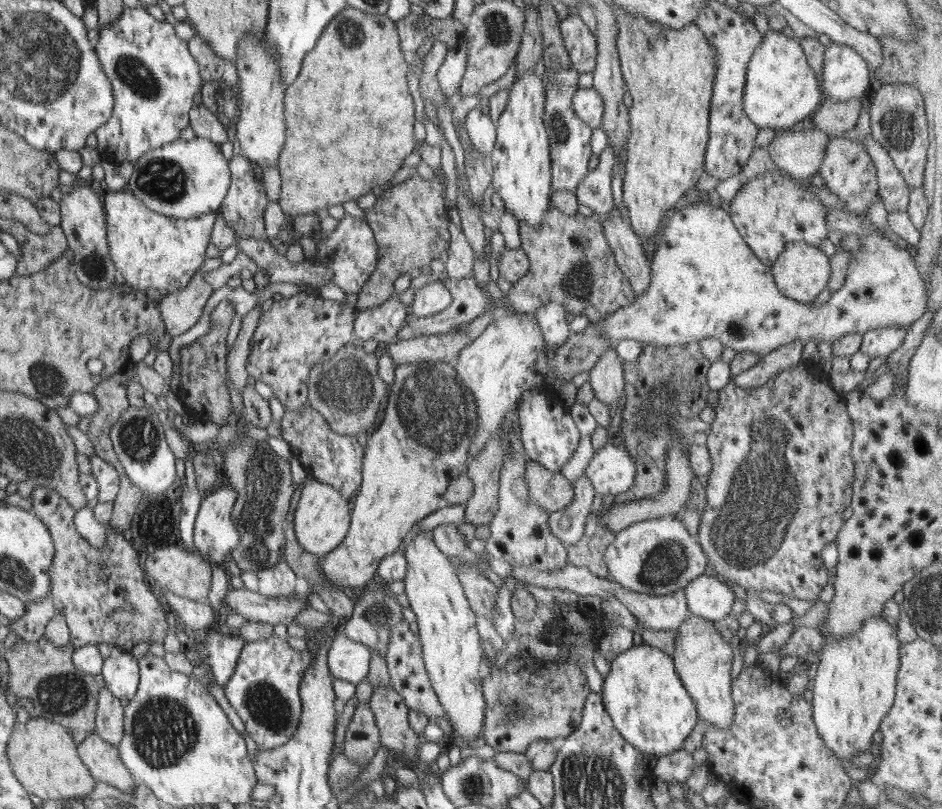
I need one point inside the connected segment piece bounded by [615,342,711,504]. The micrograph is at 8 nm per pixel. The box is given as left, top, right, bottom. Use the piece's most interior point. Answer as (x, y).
(665, 384)

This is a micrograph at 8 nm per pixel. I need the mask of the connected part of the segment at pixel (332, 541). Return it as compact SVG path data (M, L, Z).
M309 476L301 487L294 519L295 535L302 548L316 556L323 557L332 552L347 535L351 521L352 503L334 487Z

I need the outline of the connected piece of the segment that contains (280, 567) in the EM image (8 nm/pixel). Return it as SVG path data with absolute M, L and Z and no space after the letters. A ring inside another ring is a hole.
M285 560L278 561L270 568L252 571L242 571L240 578L244 589L260 593L264 596L278 597L294 594L296 576L294 570Z

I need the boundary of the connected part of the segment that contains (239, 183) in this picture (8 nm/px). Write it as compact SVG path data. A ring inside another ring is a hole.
M240 155L232 157L231 160L229 160L229 169L231 170L231 183L226 198L223 200L223 203L219 208L224 220L227 222L228 226L236 232L236 234L241 236L241 238L258 239L270 242L270 240L266 240L264 218L262 218L262 216L264 216L264 208L266 208L266 204L268 204L268 198L266 198L266 192L264 192L262 182L260 182L260 180L254 176L254 172L252 172L252 164L250 164L250 160Z

